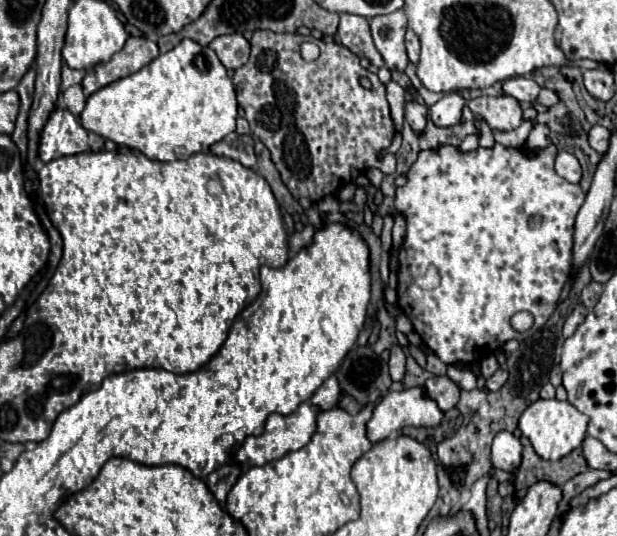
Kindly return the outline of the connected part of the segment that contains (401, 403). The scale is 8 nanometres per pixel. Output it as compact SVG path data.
M414 387L414 389L404 389L404 391L388 391L380 403L374 407L370 421L366 423L366 437L372 443L378 443L382 439L388 439L396 435L400 429L414 425L414 427L434 427L440 425L444 413L432 403L432 399L424 399L424 387Z

